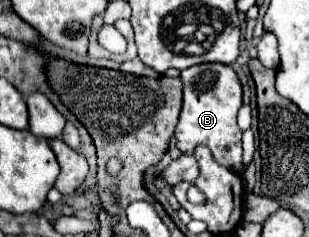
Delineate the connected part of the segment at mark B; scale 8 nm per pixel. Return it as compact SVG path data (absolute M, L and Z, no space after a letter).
M203 63L181 71L183 109L175 129L177 147L185 155L193 155L195 147L207 145L215 161L231 171L241 169L241 129L237 127L237 111L241 107L241 83L235 71L223 63Z

